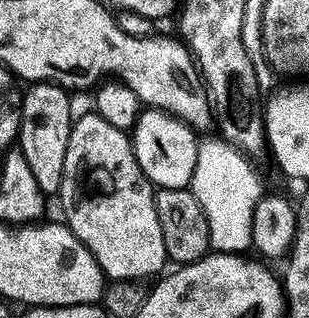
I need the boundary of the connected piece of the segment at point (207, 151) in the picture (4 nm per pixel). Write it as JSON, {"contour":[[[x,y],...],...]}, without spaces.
{"contour":[[[211,138],[208,142],[207,139],[200,141],[197,172],[193,172],[189,188],[197,196],[201,208],[205,208],[205,216],[209,220],[212,251],[216,254],[246,255],[253,247],[253,212],[257,212],[257,204],[264,198],[265,189],[263,190],[263,182],[259,179],[258,172],[251,167],[252,159],[232,146],[230,141],[219,138]]]}

